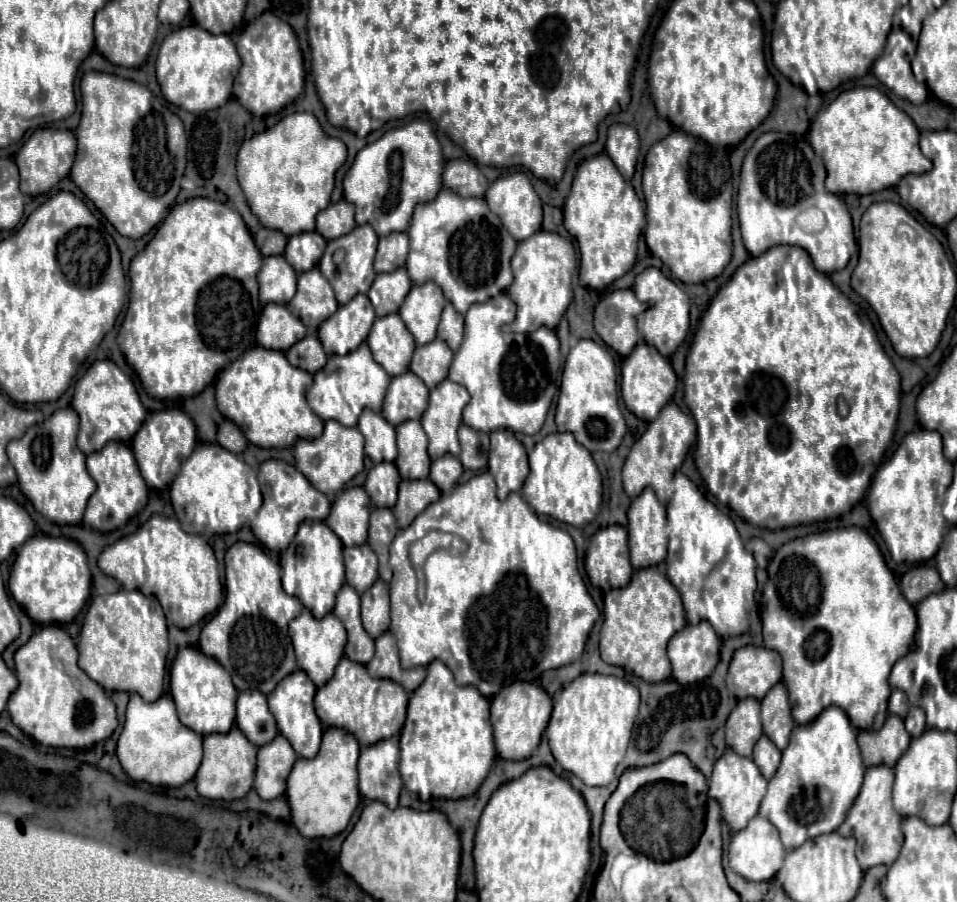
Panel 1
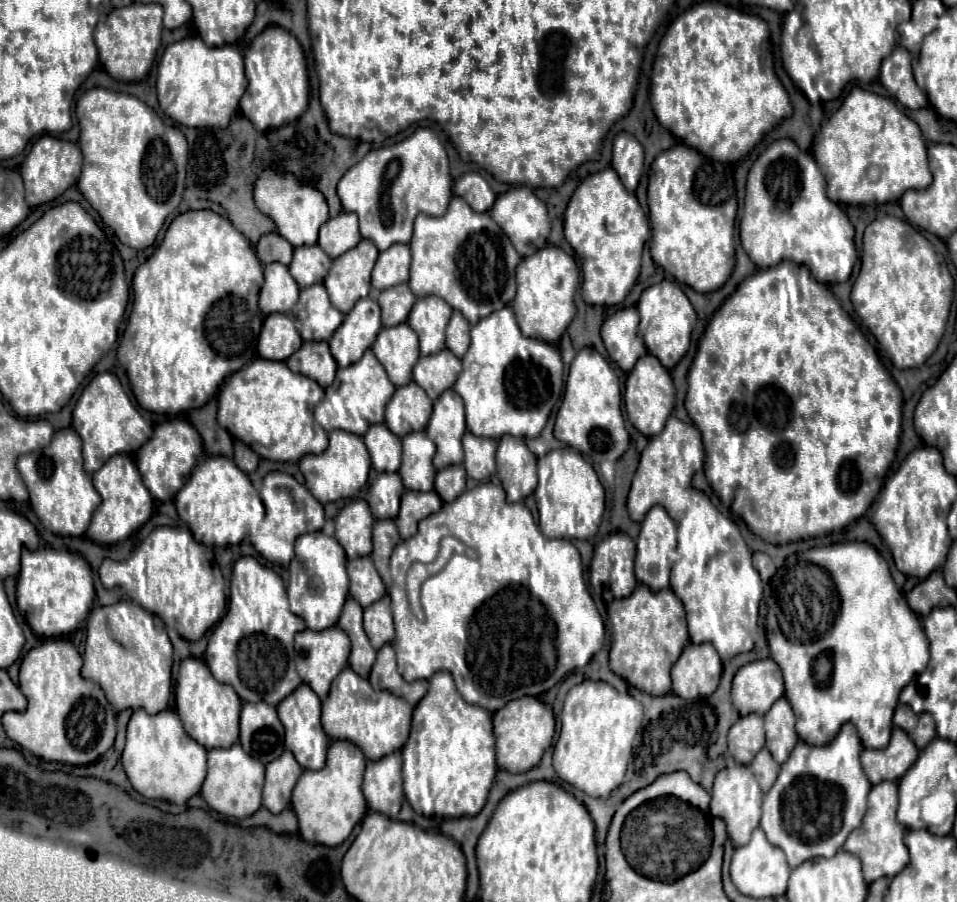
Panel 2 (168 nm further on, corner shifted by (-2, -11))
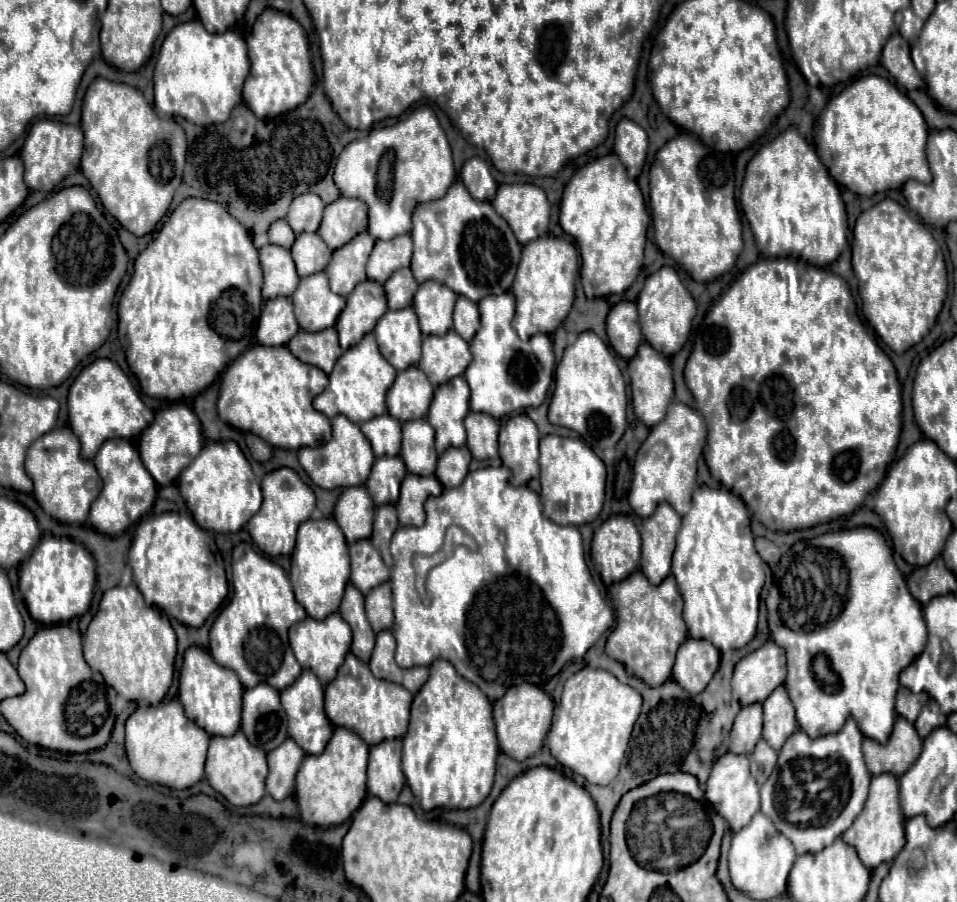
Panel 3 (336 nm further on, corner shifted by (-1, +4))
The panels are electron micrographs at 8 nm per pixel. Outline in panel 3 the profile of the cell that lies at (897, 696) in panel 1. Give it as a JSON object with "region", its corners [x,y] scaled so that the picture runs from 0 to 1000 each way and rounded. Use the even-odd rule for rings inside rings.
{"region":[[[940,763],[938,765],[938,772],[936,772],[936,789],[940,794],[945,794],[947,798],[955,800],[957,794],[961,792],[961,785],[963,785],[969,777],[971,772],[967,767],[955,768],[951,767],[949,763]]]}

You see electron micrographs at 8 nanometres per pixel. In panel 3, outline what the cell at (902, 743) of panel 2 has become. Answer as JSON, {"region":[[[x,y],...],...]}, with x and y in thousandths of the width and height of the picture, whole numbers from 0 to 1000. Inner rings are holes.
{"region":[[[943,794],[936,796],[934,812],[926,825],[917,825],[915,820],[909,818],[903,818],[901,825],[905,849],[913,860],[922,856],[943,860],[959,840],[961,831],[963,831],[963,820],[957,814],[955,803],[951,803]]]}

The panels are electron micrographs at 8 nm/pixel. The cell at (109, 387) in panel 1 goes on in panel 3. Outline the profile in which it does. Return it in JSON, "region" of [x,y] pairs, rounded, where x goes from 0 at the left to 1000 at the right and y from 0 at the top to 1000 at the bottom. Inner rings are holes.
{"region":[[[102,397],[94,406],[90,406],[77,421],[71,437],[71,463],[73,475],[86,490],[86,506],[90,510],[96,510],[102,497],[113,486],[136,488],[144,483],[161,466],[161,459],[155,457],[153,448],[144,439],[134,417],[127,412],[127,408],[113,397]]]}

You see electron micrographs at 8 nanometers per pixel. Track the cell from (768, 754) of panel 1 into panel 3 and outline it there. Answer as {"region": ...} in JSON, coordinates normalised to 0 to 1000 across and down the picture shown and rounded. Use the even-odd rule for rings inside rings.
{"region":[[[794,818],[788,834],[784,836],[784,854],[792,869],[798,869],[803,865],[809,847],[811,847],[811,840],[813,840],[811,831],[805,829],[798,818]]]}

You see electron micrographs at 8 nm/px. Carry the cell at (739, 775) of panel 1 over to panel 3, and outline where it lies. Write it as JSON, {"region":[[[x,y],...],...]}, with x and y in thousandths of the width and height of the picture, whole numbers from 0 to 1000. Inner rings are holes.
{"region":[[[761,834],[746,845],[744,858],[738,867],[738,887],[763,914],[765,922],[775,920],[786,909],[786,905],[794,898],[794,880],[792,880],[794,871],[786,863],[782,847],[784,847],[784,843],[780,838]]]}

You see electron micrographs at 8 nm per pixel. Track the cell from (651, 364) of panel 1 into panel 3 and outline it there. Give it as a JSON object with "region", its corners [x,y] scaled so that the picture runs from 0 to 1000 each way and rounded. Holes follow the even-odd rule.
{"region":[[[671,379],[665,395],[656,401],[656,417],[658,417],[658,432],[660,432],[660,450],[662,450],[662,459],[675,470],[675,472],[683,472],[688,470],[694,459],[696,452],[704,439],[704,424],[702,424],[702,408],[698,404],[698,397],[694,397],[692,392],[683,390],[683,386],[679,386],[679,381]]]}

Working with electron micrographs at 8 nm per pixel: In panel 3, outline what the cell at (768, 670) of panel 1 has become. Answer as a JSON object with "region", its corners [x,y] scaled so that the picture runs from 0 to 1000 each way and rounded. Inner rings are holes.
{"region":[[[803,710],[798,716],[777,727],[765,749],[765,769],[775,783],[798,778],[821,752],[821,725]]]}

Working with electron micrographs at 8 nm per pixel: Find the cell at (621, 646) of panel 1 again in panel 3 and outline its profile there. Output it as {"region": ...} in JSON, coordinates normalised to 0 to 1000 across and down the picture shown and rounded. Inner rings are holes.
{"region":[[[665,632],[654,643],[637,650],[635,661],[644,674],[644,694],[633,710],[633,725],[654,738],[654,743],[677,761],[694,758],[700,752],[708,716],[719,707],[713,687],[713,661],[700,636],[692,647],[681,650],[675,639]]]}

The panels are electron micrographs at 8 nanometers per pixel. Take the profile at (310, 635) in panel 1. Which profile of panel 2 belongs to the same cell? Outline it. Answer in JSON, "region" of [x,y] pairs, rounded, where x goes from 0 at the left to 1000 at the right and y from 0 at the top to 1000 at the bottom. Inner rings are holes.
{"region":[[[344,695],[344,697],[338,697],[338,700],[319,697],[312,704],[308,704],[308,737],[310,737],[310,746],[333,771],[335,777],[342,775],[346,755],[350,753],[350,748],[354,748],[354,744],[361,737],[364,737],[366,718],[367,714],[363,702],[354,700],[354,695]]]}

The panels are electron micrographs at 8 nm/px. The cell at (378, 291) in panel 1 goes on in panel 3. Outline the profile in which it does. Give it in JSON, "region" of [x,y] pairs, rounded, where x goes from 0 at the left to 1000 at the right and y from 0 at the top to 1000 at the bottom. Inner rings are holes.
{"region":[[[418,297],[416,302],[412,302],[412,306],[408,306],[408,310],[403,310],[401,322],[405,330],[405,341],[416,344],[416,341],[426,341],[431,337],[437,315],[428,297]]]}

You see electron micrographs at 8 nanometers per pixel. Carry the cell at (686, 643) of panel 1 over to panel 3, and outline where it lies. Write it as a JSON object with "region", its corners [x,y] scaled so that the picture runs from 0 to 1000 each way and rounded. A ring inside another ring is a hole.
{"region":[[[717,707],[711,716],[702,752],[721,769],[734,767],[752,736],[752,723],[740,710]]]}

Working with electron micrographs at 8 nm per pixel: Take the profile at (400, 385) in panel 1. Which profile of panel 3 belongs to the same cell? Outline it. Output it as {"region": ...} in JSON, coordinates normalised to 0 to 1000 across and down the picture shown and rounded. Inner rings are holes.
{"region":[[[428,406],[416,412],[410,430],[403,437],[405,459],[418,468],[443,463],[447,459],[447,450],[451,446],[451,426],[445,421],[445,415]]]}

